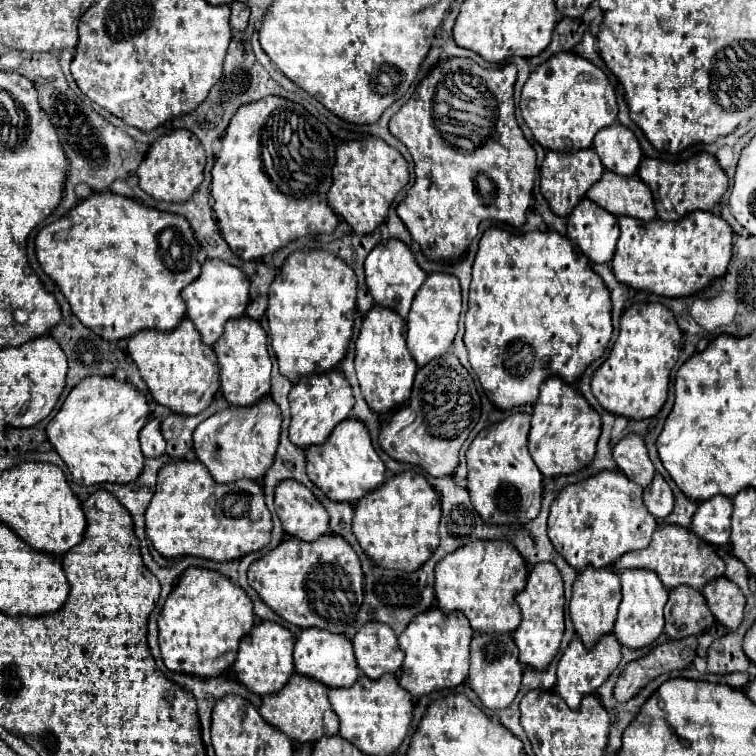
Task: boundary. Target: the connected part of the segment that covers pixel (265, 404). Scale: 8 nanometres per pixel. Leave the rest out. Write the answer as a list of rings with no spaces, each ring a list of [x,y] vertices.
[[[267,396],[249,408],[227,408],[203,420],[193,432],[197,458],[207,466],[217,484],[237,482],[241,478],[261,480],[275,460],[281,428],[281,410]]]

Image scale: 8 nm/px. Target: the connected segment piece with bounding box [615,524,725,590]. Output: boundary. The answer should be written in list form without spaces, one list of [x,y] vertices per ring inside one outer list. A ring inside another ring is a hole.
[[[667,524],[667,526],[661,526],[661,528],[657,528],[653,532],[653,540],[651,540],[649,548],[641,550],[641,552],[627,552],[625,556],[621,556],[621,560],[615,562],[615,572],[623,572],[623,570],[629,570],[629,568],[645,568],[645,570],[653,570],[667,590],[677,588],[681,584],[701,590],[707,584],[705,570],[709,566],[715,568],[715,578],[719,578],[723,574],[723,570],[725,570],[725,564],[715,554],[715,548],[705,544],[703,540],[699,540],[687,528]]]

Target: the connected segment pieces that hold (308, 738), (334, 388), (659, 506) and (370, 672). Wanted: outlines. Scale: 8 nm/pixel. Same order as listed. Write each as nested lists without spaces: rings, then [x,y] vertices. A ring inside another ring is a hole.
[[[293,674],[289,684],[281,688],[281,692],[263,696],[263,704],[259,708],[263,720],[281,732],[285,732],[295,742],[317,742],[323,736],[335,736],[339,732],[339,720],[327,700],[329,688],[313,678],[305,678],[301,674]]]
[[[331,370],[325,374],[309,374],[299,378],[299,382],[289,392],[289,404],[291,404],[289,440],[299,448],[309,448],[315,444],[323,444],[333,432],[333,428],[351,416],[355,398],[347,378]]]
[[[655,474],[653,482],[643,490],[643,504],[655,516],[657,522],[663,522],[673,510],[673,492],[661,474]]]
[[[365,624],[361,632],[355,634],[353,648],[359,670],[371,680],[379,680],[387,672],[397,672],[403,664],[397,636],[387,624]]]

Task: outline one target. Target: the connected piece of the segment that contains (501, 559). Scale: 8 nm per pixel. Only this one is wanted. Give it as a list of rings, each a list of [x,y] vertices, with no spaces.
[[[477,540],[463,548],[457,548],[453,554],[447,554],[435,568],[435,596],[437,596],[437,608],[445,614],[449,612],[463,612],[475,632],[513,632],[519,622],[519,606],[515,602],[515,596],[525,588],[527,584],[529,568],[525,560],[521,560],[521,554],[503,540]]]

